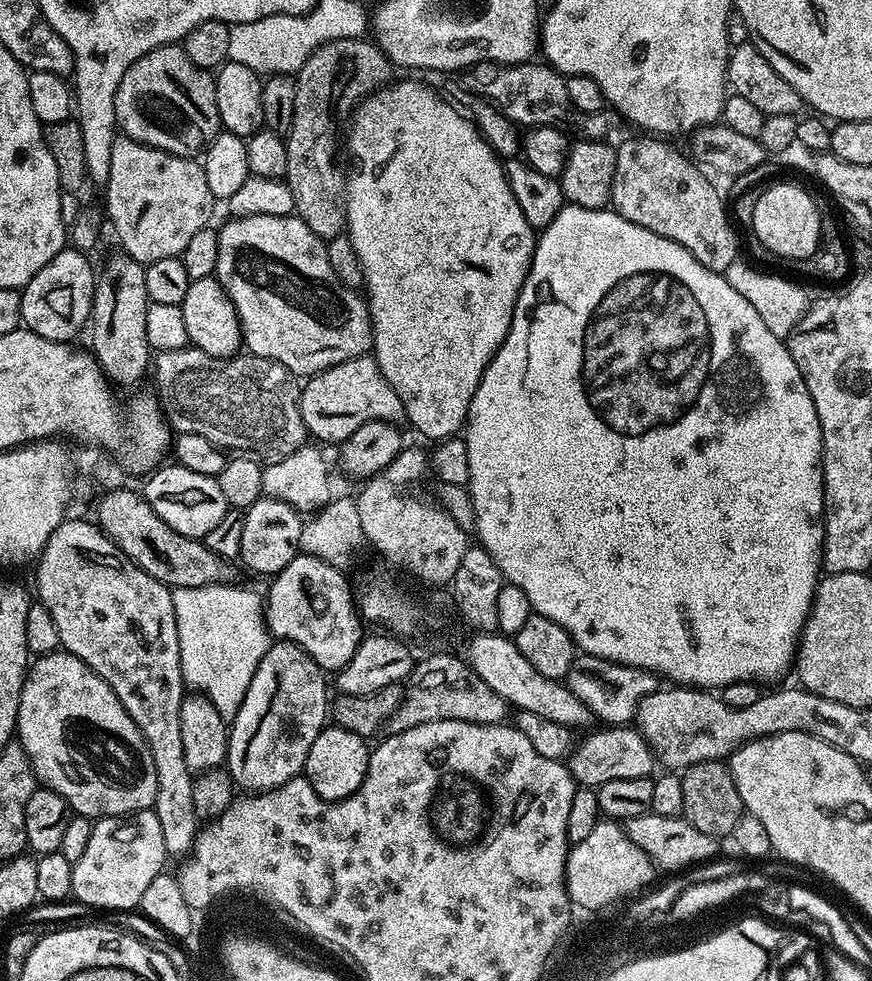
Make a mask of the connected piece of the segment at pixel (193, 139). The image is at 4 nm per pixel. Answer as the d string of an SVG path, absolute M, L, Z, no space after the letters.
M179 43L164 44L146 53L126 74L122 74L122 82L118 82L118 94L114 98L116 123L119 131L139 144L169 152L175 156L195 157L214 137L221 132L218 118L218 102L214 98L215 75L207 68L194 66Z

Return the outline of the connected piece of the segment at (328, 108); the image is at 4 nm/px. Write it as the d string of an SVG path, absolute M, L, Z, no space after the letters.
M361 38L324 44L295 73L294 122L286 137L286 179L290 194L294 194L295 215L325 242L345 235L348 224L348 182L336 161L335 122L349 117L362 98L390 82L384 76L388 57L375 43L366 41Z

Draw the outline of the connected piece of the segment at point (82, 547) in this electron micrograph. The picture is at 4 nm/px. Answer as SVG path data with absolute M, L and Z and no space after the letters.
M65 519L54 530L43 551L35 561L36 592L39 603L50 610L54 626L58 626L63 651L77 656L90 666L118 694L122 706L134 718L138 730L148 743L150 758L154 758L154 774L158 774L158 790L154 811L162 825L162 842L169 857L184 858L191 853L198 817L194 810L194 774L186 766L182 751L182 702L186 685L182 678L178 626L174 618L174 602L167 584L158 582L142 570L95 523Z

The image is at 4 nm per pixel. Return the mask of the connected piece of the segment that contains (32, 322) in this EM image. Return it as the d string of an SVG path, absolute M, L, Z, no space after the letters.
M66 246L61 252L54 254L54 258L50 258L50 262L46 262L46 266L42 266L38 274L34 274L34 278L30 278L30 282L24 285L20 292L23 327L47 340L68 342L83 324L85 327L89 323L92 314L92 296L96 293L98 274L96 276L88 259L85 253L79 252L74 247Z

